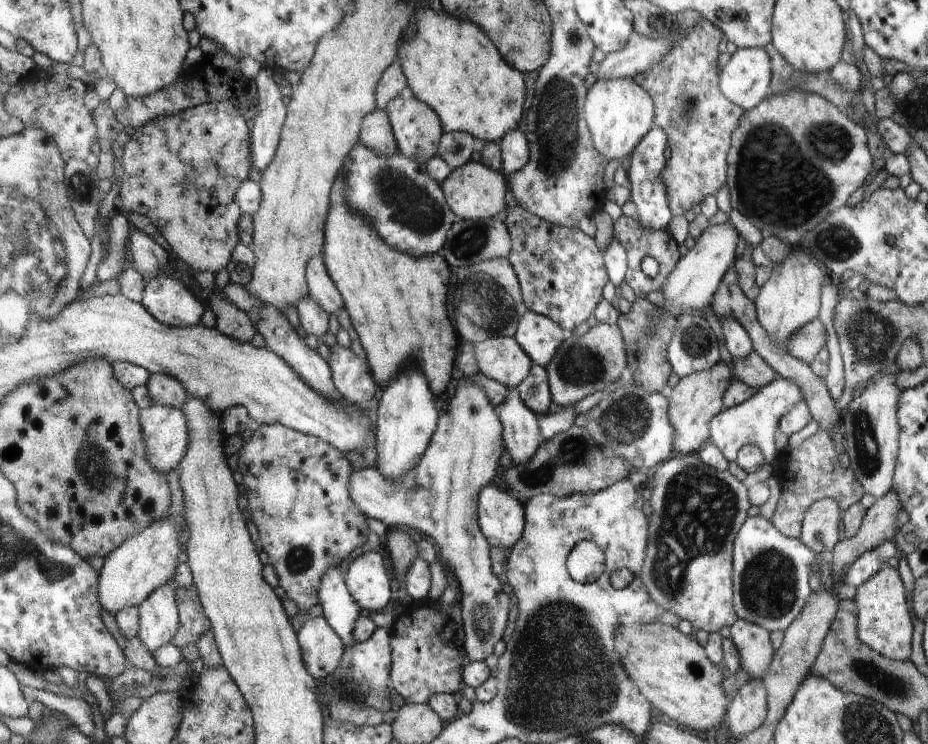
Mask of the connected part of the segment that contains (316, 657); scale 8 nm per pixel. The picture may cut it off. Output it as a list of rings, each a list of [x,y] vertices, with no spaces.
[[[323,616],[303,622],[299,630],[299,645],[307,670],[320,680],[340,666],[346,648],[343,639]]]

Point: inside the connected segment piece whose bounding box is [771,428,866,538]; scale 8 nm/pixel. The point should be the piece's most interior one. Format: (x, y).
(812, 471)

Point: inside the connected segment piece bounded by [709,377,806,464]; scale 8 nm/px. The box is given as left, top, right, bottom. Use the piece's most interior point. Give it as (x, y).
(753, 422)

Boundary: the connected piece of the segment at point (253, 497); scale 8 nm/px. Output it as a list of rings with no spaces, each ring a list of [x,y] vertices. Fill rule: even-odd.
[[[280,423],[260,425],[252,438],[247,440],[238,465],[244,478],[246,498],[250,500],[248,510],[257,540],[270,557],[270,564],[276,570],[279,585],[284,588],[287,598],[296,604],[299,613],[305,614],[319,604],[320,582],[328,568],[338,566],[346,556],[366,542],[366,515],[358,510],[348,490],[348,480],[354,468],[346,455],[336,450],[331,443]]]

